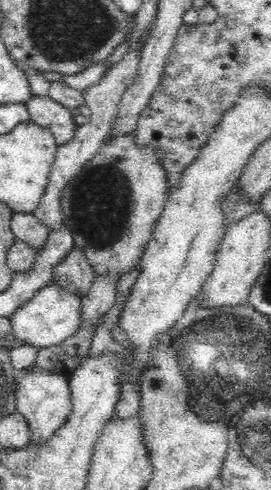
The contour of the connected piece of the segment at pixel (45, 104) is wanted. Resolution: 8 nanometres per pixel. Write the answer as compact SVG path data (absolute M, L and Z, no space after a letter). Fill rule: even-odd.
M34 95L26 102L26 105L30 113L30 120L40 126L48 127L59 147L66 144L75 135L78 126L72 119L72 110L66 109L62 104L52 100L49 95Z

